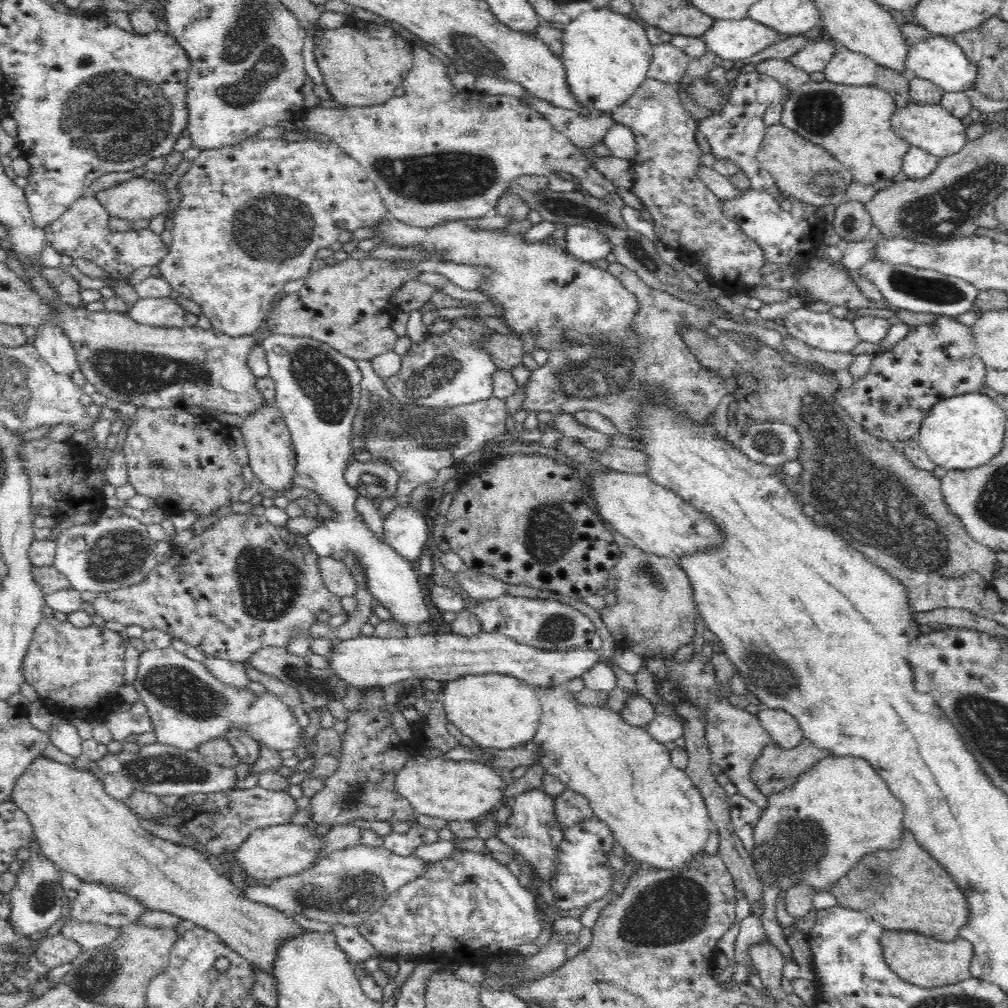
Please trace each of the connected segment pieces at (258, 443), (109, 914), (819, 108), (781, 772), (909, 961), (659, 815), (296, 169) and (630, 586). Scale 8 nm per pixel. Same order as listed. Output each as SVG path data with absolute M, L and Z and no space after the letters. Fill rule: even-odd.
M267 404L264 409L250 414L240 429L249 454L249 465L261 487L280 492L294 488L292 478L296 474L297 454L280 409L275 404Z
M82 883L77 892L77 898L70 902L69 916L80 922L120 927L136 922L140 915L150 911L142 901L98 883Z
M828 80L823 82L808 81L798 90L791 92L789 99L782 102L783 110L780 122L800 136L824 147L834 155L836 160L844 163L853 174L858 184L874 184L882 180L890 180L902 170L904 154L911 146L908 141L900 138L892 128L892 116L896 112L894 97L876 85L848 86L837 85Z
M804 737L796 748L785 750L776 743L768 744L762 751L762 755L753 767L751 778L756 787L766 798L772 794L778 794L782 790L792 787L798 780L808 773L820 760L831 756L828 750L817 748L810 739Z
M884 929L880 942L885 961L904 982L932 988L972 977L970 965L974 954L973 944L959 936L950 942L942 942L914 932Z
M565 686L536 689L542 716L534 743L540 748L541 760L552 774L572 790L584 796L597 819L604 822L625 852L645 867L684 870L686 864L703 852L706 840L714 831L709 811L700 790L683 770L672 765L670 751L654 740L645 727L628 724L618 712L605 706L586 706L575 701L575 692Z
M281 138L248 139L238 142L232 146L224 146L220 149L201 150L197 158L192 161L189 170L181 176L177 188L182 194L179 206L173 212L174 227L171 230L173 240L169 253L156 263L161 275L168 285L182 297L200 305L203 315L211 321L213 330L226 334L230 337L251 336L267 321L274 297L283 292L284 286L292 280L306 279L310 274L310 268L318 250L330 248L338 241L338 236L343 230L354 232L358 228L376 226L384 216L389 216L388 209L383 203L383 198L370 180L365 168L344 149L334 141L316 141L307 139L305 141L288 141Z
M628 543L616 566L612 566L604 588L617 596L617 602L600 610L601 619L614 640L632 652L669 659L678 656L679 648L692 643L697 615L694 587L676 558L648 554Z

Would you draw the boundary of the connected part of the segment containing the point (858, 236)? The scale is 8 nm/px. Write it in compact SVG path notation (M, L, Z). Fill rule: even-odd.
M844 201L837 205L835 217L832 221L833 228L840 236L843 245L845 242L858 242L865 240L872 228L870 213L865 209L865 204L859 201Z

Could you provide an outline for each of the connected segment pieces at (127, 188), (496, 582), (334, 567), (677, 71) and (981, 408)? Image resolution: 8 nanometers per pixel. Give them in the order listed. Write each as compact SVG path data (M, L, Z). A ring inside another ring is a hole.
M132 177L95 196L109 212L110 217L122 220L152 220L168 210L166 183Z
M466 569L454 574L459 585L466 590L468 596L480 599L493 599L499 596L508 595L506 592L506 582L500 579L476 572L474 569Z
M320 557L317 562L322 580L326 588L332 594L344 598L344 596L354 596L358 584L350 569L342 563L331 557Z
M671 42L657 44L653 47L652 63L647 76L666 83L678 82L686 74L691 60Z
M986 391L960 394L938 402L928 412L917 438L920 448L936 466L947 471L978 468L988 464L1002 450L1006 418Z

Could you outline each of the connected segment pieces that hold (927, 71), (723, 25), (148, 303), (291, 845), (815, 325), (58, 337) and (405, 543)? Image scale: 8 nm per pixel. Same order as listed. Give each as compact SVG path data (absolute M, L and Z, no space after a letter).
M933 35L918 44L908 48L906 67L910 75L932 81L945 92L966 92L974 88L977 77L977 67L966 57L961 46L951 37Z
M746 17L718 20L702 34L706 48L724 60L744 60L778 41L778 31Z
M169 297L139 298L127 316L148 326L180 329L187 326L186 313L176 300Z
M278 824L254 830L250 838L235 850L232 857L239 862L241 871L261 883L269 883L276 879L301 873L303 870L313 867L322 857L319 850L323 849L321 841L313 825L296 826L296 824Z
M804 306L787 313L783 320L783 332L818 350L848 354L862 342L856 333L854 322L846 318L840 320L829 312L818 314Z
M59 324L38 326L33 346L56 373L71 376L78 370L77 355L71 339Z
M414 505L398 506L384 516L384 539L398 552L406 563L418 560L430 540L428 524Z

